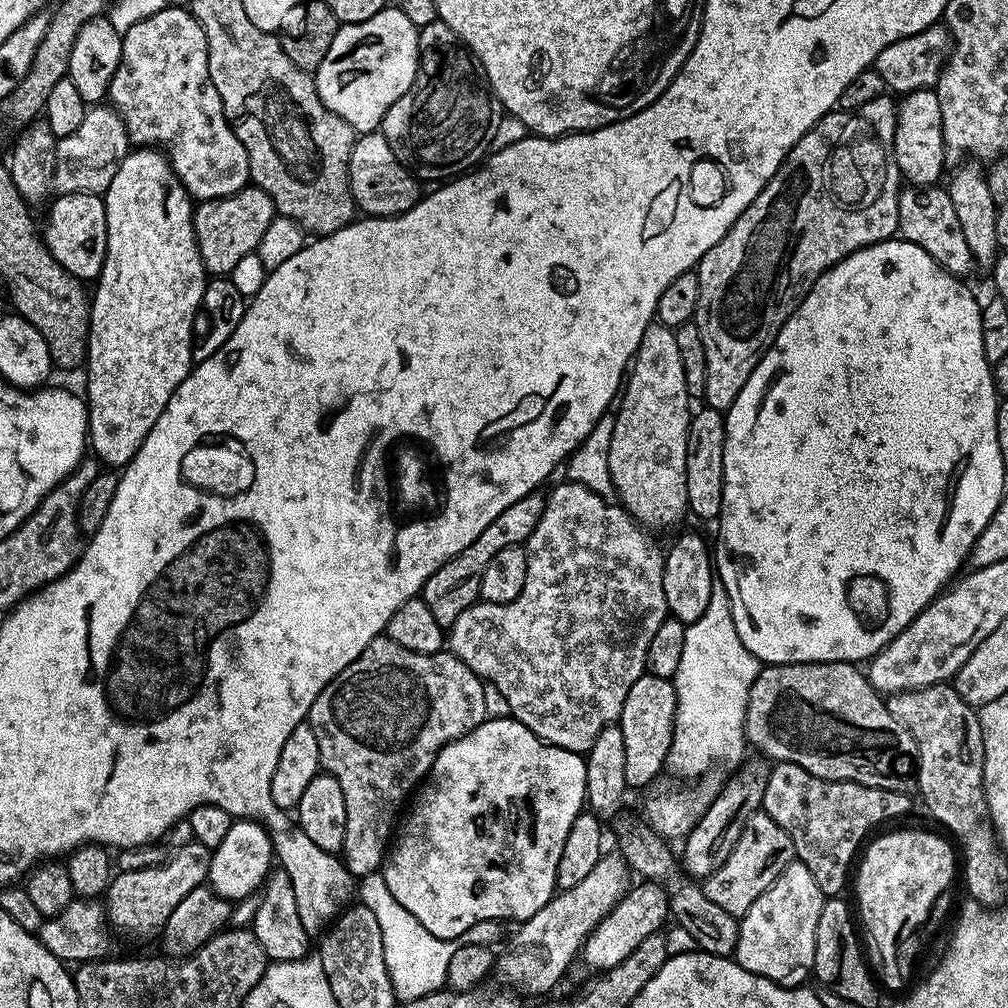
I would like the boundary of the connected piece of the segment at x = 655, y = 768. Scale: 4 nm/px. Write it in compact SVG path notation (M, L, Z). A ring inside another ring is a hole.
M642 675L638 678L638 682L634 682L634 686L630 686L630 694L626 694L626 702L622 706L620 711L620 719L618 721L620 729L622 730L622 742L626 742L626 782L628 788L634 790L634 788L647 789L652 779L659 774L660 771L665 771L668 763L668 751L672 749L672 735L674 734L674 722L676 721L676 686L672 680L666 678L658 678L657 676Z

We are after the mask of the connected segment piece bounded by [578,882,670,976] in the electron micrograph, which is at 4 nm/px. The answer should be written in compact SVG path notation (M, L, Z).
M653 882L640 883L637 888L632 886L627 889L611 913L604 917L603 923L597 925L584 941L578 962L590 976L618 966L644 938L659 933L662 928L660 923L669 919L669 897L663 888Z

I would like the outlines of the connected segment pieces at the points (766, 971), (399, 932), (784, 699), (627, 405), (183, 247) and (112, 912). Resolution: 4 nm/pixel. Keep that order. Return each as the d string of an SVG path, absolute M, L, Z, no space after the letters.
M793 859L792 863L782 870L782 874L776 879L771 886L767 888L746 910L744 916L739 917L739 932L737 934L737 946L734 953L736 963L741 964L750 974L758 974L767 980L773 980L775 984L785 986L800 986L805 983L804 980L813 975L812 967L814 966L814 942L818 934L818 914L822 914L822 906L826 897L814 882L814 874L806 870L802 861Z
M383 871L359 877L358 900L372 911L374 918L378 918L378 927L382 929L382 950L386 958L386 970L390 974L396 999L400 1002L441 991L445 987L446 966L450 966L454 950L467 944L492 946L499 938L502 928L501 921L478 920L474 926L470 926L470 930L466 930L455 940L438 938L430 934L430 930L426 930L426 926L422 926L422 922L418 922L418 918L414 918L414 914L410 914L410 910L406 910L406 906L402 906L398 898L394 898L394 894L390 894Z
M846 662L769 664L761 667L760 673L754 678L754 686L750 686L750 694L748 695L746 718L744 719L745 741L751 747L753 744L760 751L757 753L761 757L782 764L797 764L798 766L802 766L802 770L806 770L823 780L845 780L846 782L861 784L867 788L881 788L882 790L890 790L891 792L911 793L917 787L916 755L918 754L918 746L914 742L912 735L902 726L902 722L898 722L898 718L894 718L894 714L890 714L885 697L872 687L872 683L868 680L867 675L861 669L859 672L858 669L859 667L856 664L847 664Z
M654 322L646 330L646 334L642 334L642 340L630 365L630 375L623 385L622 395L619 397L618 407L614 412L616 421L614 422L614 434L610 434L610 454L608 455L610 478L616 487L619 503L637 524L648 530L653 530L652 528L668 528L671 524L678 523L688 512L688 499L686 498L686 442L688 441L688 421L690 419L688 403L690 403L690 397L686 390L686 374L682 374L682 357L678 355L678 342L676 341L675 331L664 324Z
M140 146L129 151L118 166L110 186L102 193L108 227L104 265L90 296L88 314L87 443L101 465L128 464L138 454L146 434L158 422L166 402L194 367L192 323L204 302L206 273L196 245L192 221L194 201L177 178L163 151Z
M188 842L176 852L173 860L157 868L132 868L129 872L117 871L111 877L106 893L106 911L109 925L128 936L152 936L161 931L178 902L195 887L208 879L212 852L206 846Z

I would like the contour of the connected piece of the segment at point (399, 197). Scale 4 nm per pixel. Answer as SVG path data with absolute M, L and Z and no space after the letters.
M383 131L365 132L357 139L348 159L348 181L357 209L365 217L400 216L410 210L422 195L417 177L390 150Z

